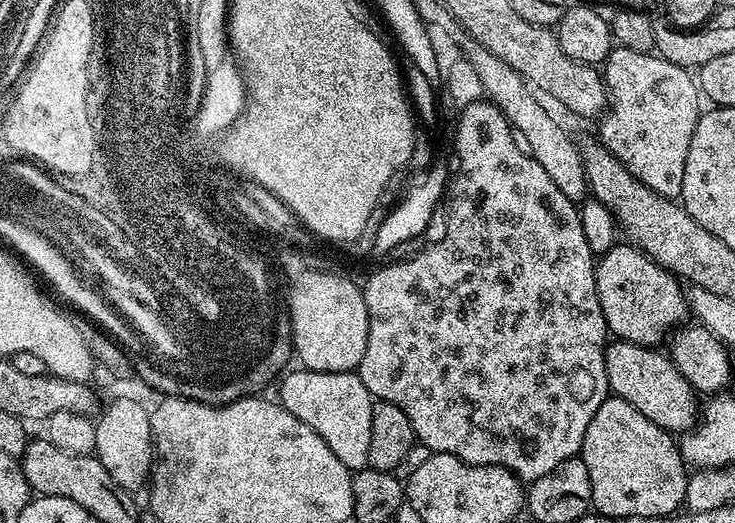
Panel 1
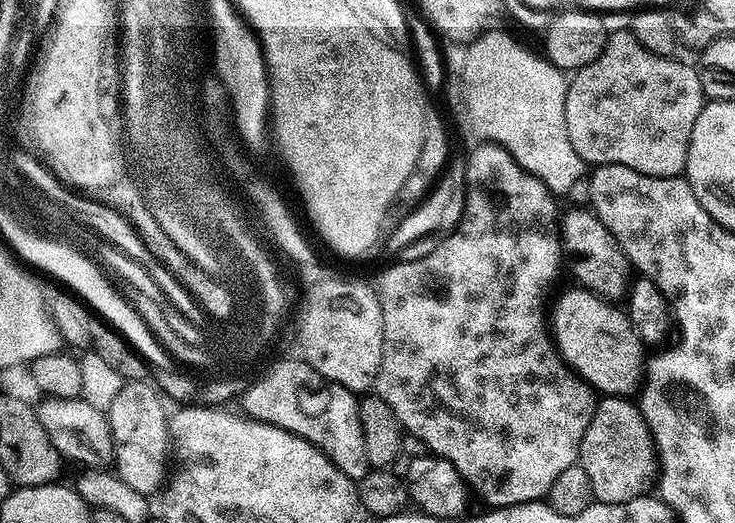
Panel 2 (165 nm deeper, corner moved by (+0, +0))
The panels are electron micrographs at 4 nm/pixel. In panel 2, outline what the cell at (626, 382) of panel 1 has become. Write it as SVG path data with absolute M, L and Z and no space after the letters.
M572 286L557 298L556 309L550 312L550 324L560 356L593 390L604 396L625 398L639 393L646 373L646 345L623 307L587 288Z

